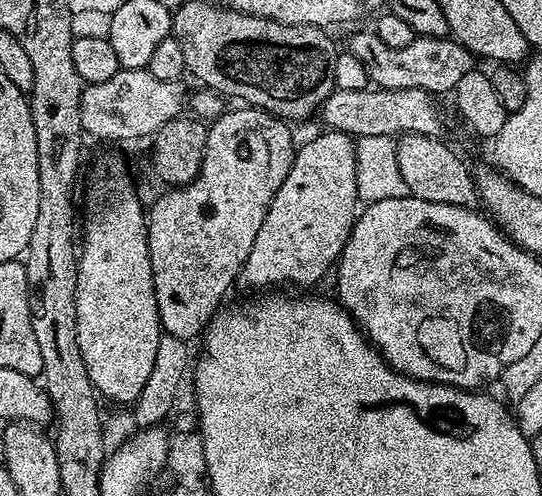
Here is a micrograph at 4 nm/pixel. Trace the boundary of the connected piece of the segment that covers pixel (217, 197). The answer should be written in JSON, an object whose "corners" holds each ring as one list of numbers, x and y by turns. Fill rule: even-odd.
{"corners":[[239,107,243,109,228,108,210,122,207,131,207,142,203,158,199,164,199,173,188,185,168,188,152,205,149,205,147,213,147,238,149,239,149,251,151,252,151,270,153,271,153,287,157,299,157,311,162,330,169,336,176,336,183,342,190,342,190,337,198,338,206,330,208,321,213,314,224,304,223,296,231,289,231,284,236,284,239,272,243,270,245,259,249,251,253,251,253,243,257,239,257,231,261,231,261,223,265,223,265,215,269,211,271,201,277,195,281,183,285,183,285,175,289,175,289,167,295,158,297,141,291,138,292,126,282,117,276,117,273,113,267,113,263,109,254,107]]}

